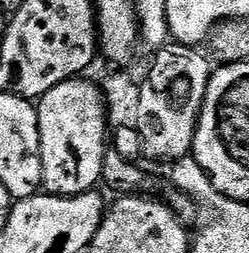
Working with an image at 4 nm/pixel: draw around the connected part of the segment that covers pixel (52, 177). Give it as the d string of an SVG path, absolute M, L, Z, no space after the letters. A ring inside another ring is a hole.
M74 79L51 87L36 102L36 107L44 192L55 197L90 192L96 186L93 184L101 181L107 138L111 133L104 94L92 80Z

